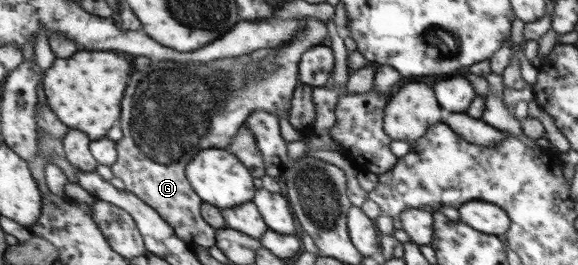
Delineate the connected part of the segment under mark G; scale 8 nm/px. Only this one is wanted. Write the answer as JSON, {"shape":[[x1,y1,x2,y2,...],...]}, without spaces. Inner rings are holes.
{"shape":[[307,17,307,26,299,32,299,36,293,40,293,42,287,42,285,46,279,46,278,49,264,49,260,51,259,61,260,67,258,70,260,71,248,71,248,80,249,82,241,85,239,79,241,78,242,70,239,69,247,60,243,60,241,58,234,59,223,59,216,60,213,62,186,62,186,60,156,60,150,68,152,68,152,72,136,72,136,76,132,76,132,88,128,88,128,98,124,100,124,116,122,116,122,126,124,131,124,136,117,142,119,149,119,159,111,166,113,168,114,174,116,177,123,180,125,184,125,188,130,192,136,193,143,201,146,201,149,205,152,205,164,220,168,221,168,224,172,225,172,228,175,228,176,234,182,239,185,240,193,249,194,244,197,246,202,246,204,248,212,248,212,246,217,246,217,229,215,229,211,224,208,224,208,221,203,217,202,206,203,200,201,196,198,196,198,193,195,191,195,188,191,185,190,180,187,178,187,166,188,163,192,162,192,159,195,156,198,156,200,152,204,152,207,149,211,148,219,148,226,149,231,144,234,138,238,136,240,127,246,122,249,116,254,111,266,111,276,116,280,116,280,114,290,115,292,99,295,96,295,91,299,86,299,62,302,60,303,55,310,49,314,48,316,45,322,45,328,36,328,28,326,28,326,23,318,21,316,18]]}

